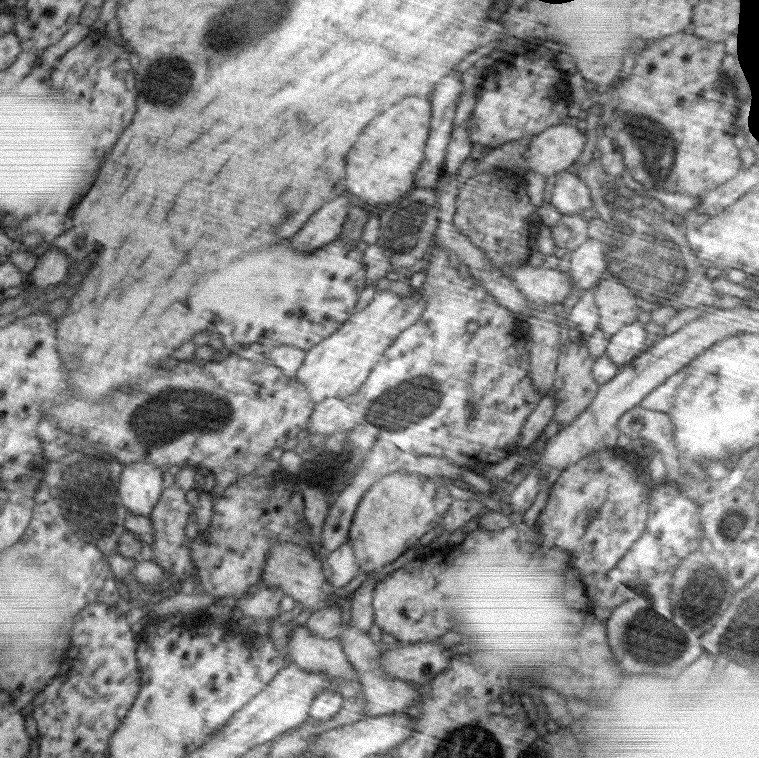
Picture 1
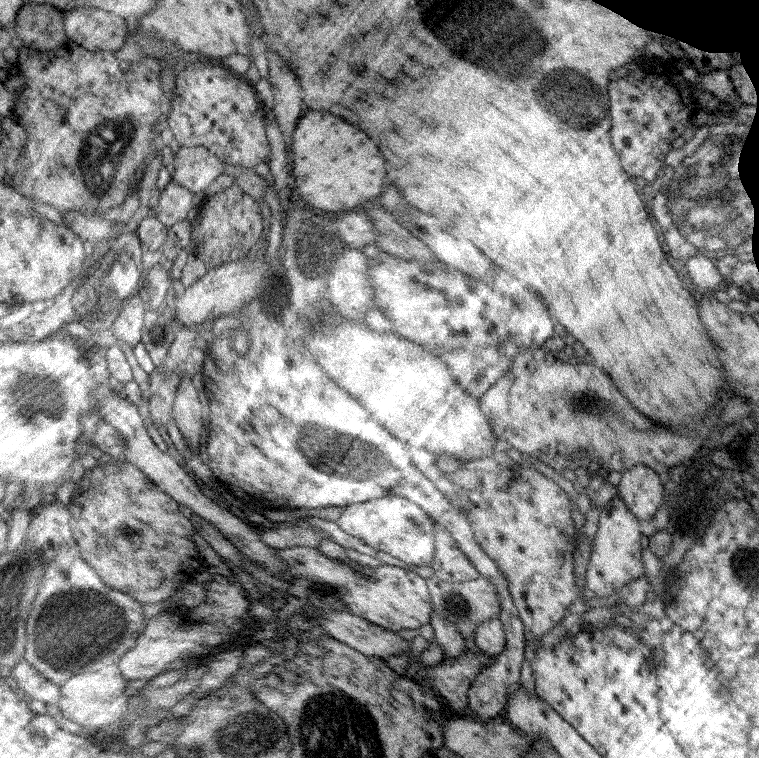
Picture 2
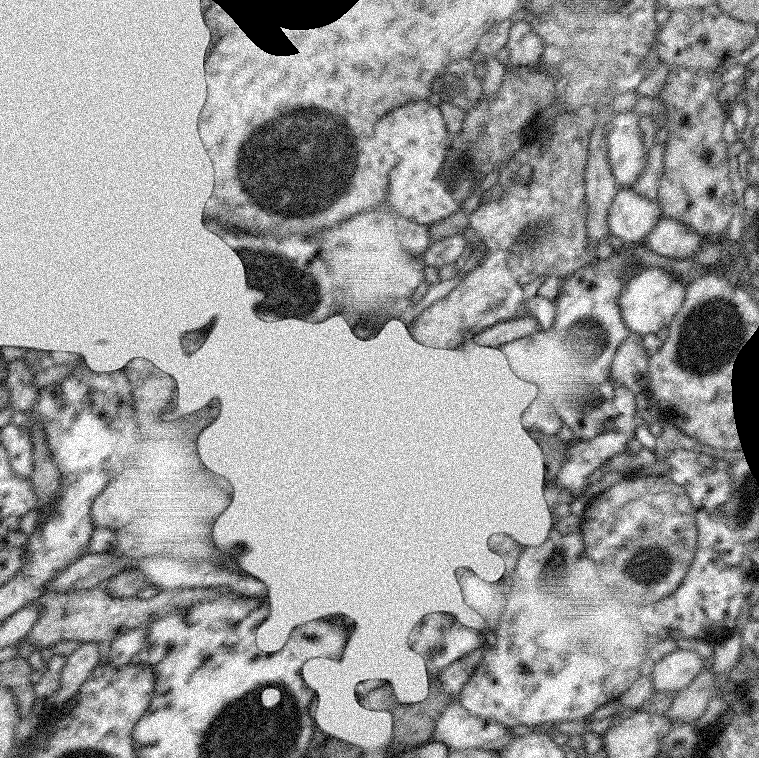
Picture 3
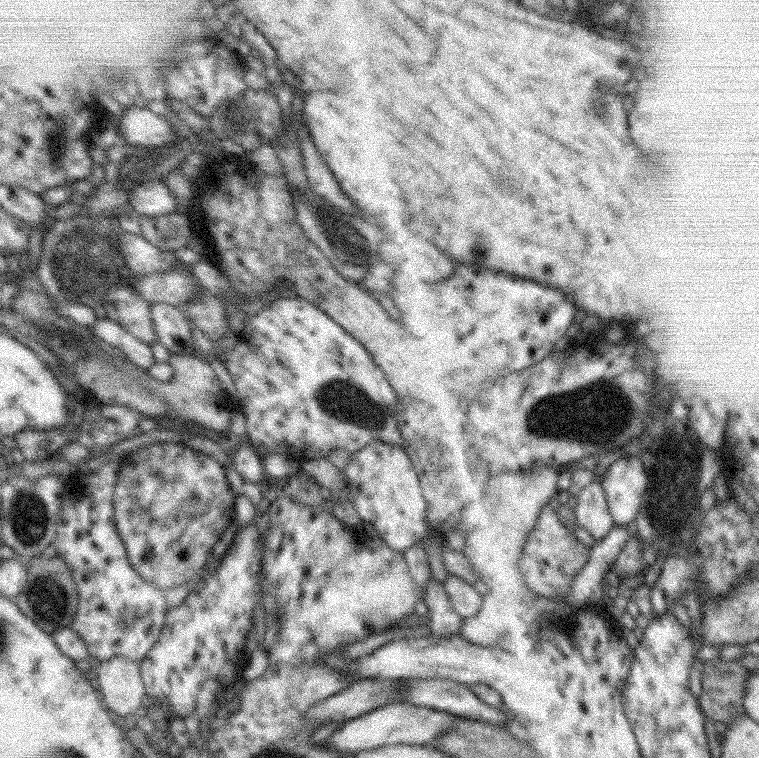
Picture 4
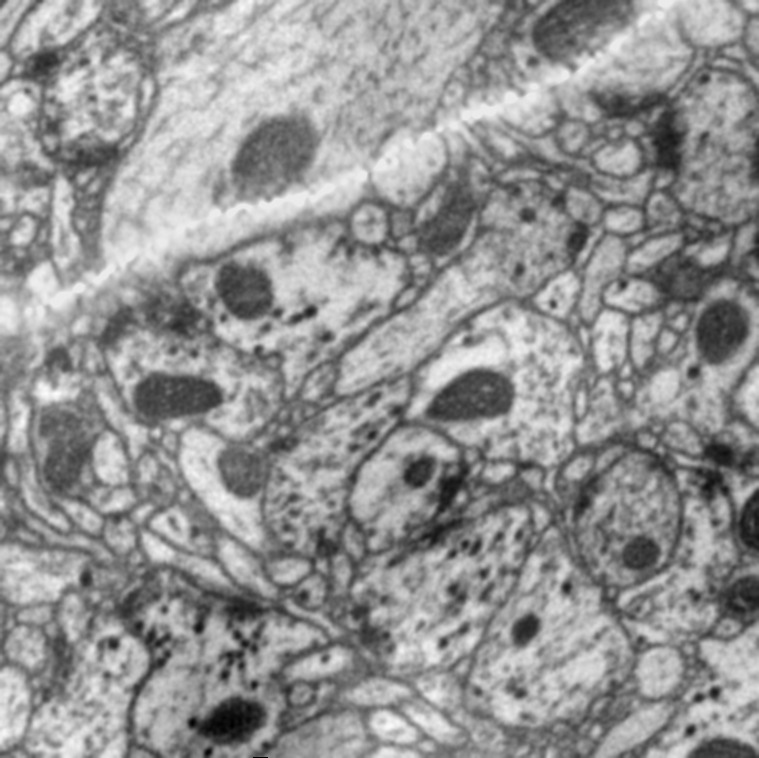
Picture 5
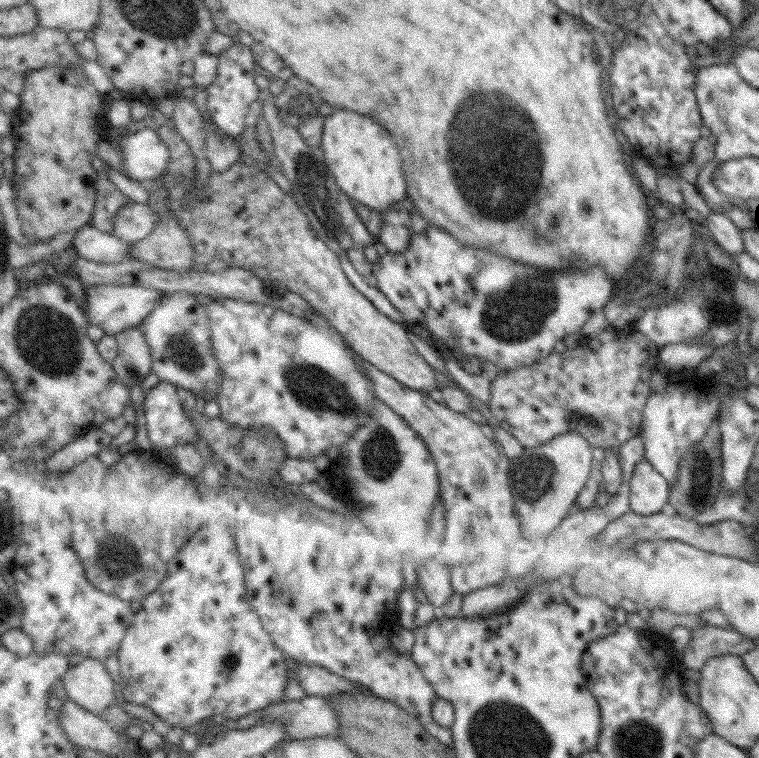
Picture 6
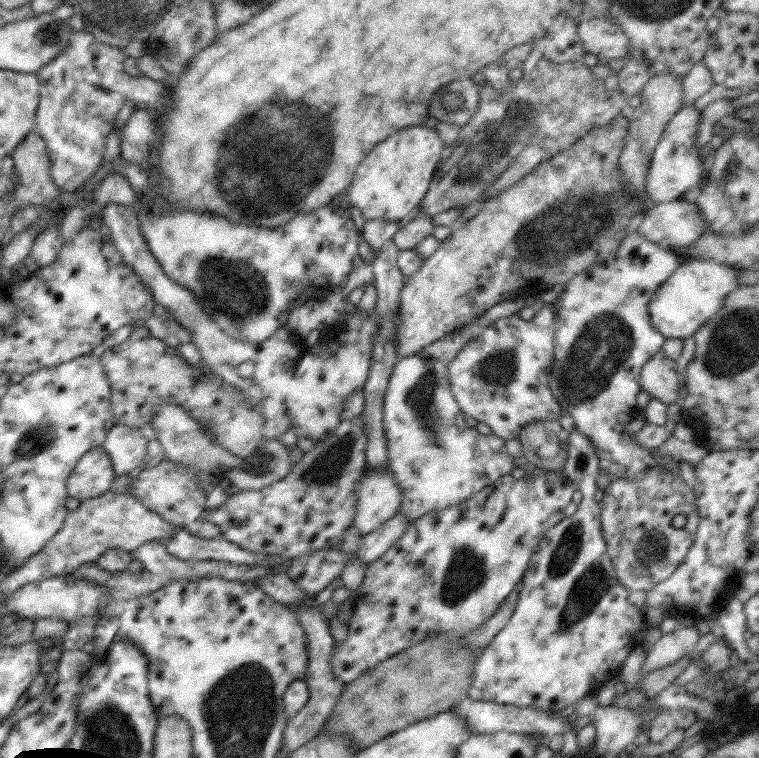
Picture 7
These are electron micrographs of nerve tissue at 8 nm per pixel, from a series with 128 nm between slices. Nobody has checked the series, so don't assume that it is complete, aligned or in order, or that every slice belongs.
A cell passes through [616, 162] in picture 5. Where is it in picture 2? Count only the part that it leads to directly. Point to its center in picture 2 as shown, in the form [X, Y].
[194, 168]

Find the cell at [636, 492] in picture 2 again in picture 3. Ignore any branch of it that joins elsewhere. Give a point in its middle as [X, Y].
[120, 504]

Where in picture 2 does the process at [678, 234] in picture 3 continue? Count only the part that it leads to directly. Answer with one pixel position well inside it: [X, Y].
[158, 282]

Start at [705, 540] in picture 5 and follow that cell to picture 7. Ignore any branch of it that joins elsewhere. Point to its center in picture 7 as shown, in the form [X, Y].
[730, 480]

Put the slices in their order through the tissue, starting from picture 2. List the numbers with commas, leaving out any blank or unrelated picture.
2, 1, 4, 5, 6, 3, 7

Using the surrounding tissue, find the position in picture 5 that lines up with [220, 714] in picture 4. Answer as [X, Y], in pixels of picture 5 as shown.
[507, 712]

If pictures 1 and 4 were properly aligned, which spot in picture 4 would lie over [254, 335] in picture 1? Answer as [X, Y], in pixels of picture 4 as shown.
[490, 370]

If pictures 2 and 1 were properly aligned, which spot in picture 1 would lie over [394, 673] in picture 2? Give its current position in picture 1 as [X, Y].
[417, 693]

